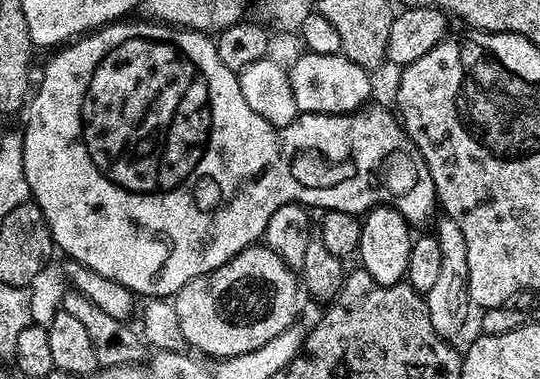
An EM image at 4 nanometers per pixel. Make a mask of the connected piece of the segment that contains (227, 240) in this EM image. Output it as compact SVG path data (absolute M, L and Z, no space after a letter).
M120 20L100 26L94 32L56 49L43 70L43 79L40 82L38 79L37 89L29 102L30 109L26 111L27 127L21 130L25 180L31 189L31 198L39 205L49 224L56 247L64 250L68 259L93 268L93 272L109 280L117 280L117 284L125 284L132 295L147 294L143 296L148 299L170 299L178 290L185 288L189 280L221 268L221 264L237 256L237 252L256 245L269 224L269 216L290 202L298 202L308 208L320 206L323 212L336 210L360 216L366 215L374 206L394 206L415 228L436 217L437 199L429 164L425 164L417 144L413 144L403 129L402 121L390 109L371 104L353 114L300 114L293 124L274 126L261 120L261 116L245 104L238 73L225 68L221 56L217 56L214 41L206 33L154 20L131 21Z

